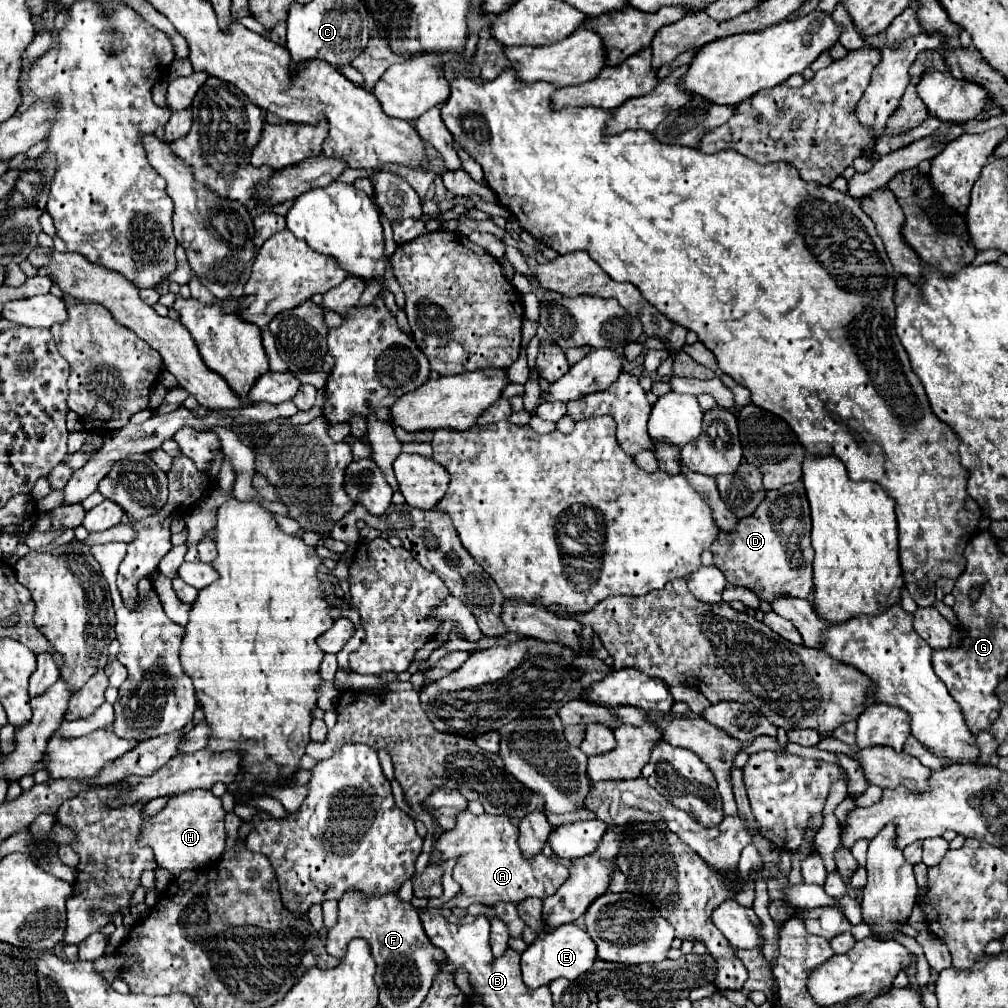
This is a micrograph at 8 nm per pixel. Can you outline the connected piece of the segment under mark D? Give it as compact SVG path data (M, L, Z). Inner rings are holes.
M794 482L766 492L764 502L752 516L738 520L732 532L720 530L710 552L714 554L714 566L724 572L730 584L750 588L764 602L776 596L808 598L812 590L814 548L810 544L810 506L804 484ZM772 512L786 512L786 518L778 518L774 528Z

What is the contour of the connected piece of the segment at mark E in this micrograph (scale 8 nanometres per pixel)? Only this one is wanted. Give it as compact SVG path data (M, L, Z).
M564 924L526 948L526 952L522 954L522 978L528 988L540 988L556 978L576 980L578 976L588 972L594 962L596 962L596 944L588 940L584 928L576 924Z

